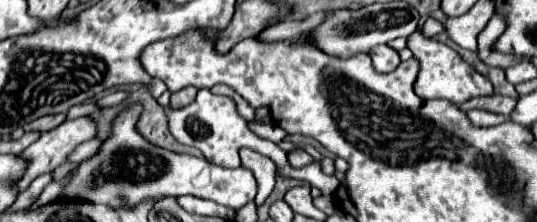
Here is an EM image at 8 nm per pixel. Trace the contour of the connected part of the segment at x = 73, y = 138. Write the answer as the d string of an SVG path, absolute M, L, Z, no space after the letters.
M82 116L76 120L64 120L54 130L44 132L34 144L30 144L20 156L30 160L26 176L20 180L20 192L40 174L54 172L60 164L68 162L68 156L80 146L96 136L98 124L92 116Z

